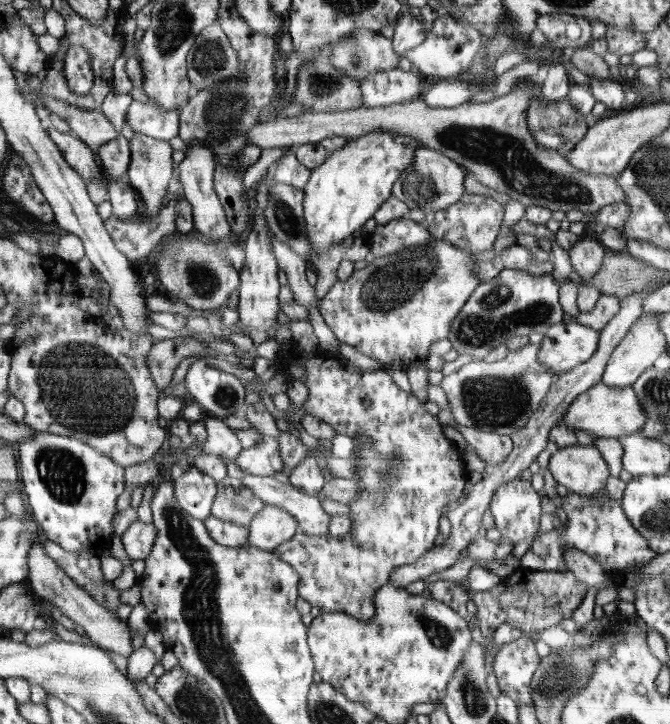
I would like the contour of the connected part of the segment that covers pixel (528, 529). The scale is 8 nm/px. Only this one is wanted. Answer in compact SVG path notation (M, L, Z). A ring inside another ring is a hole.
M518 478L497 487L489 509L494 516L496 529L502 535L501 541L516 545L525 538L536 536L540 530L540 496L536 494L531 481Z

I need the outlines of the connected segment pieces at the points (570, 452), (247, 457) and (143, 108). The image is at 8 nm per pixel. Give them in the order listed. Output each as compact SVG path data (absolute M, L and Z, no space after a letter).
M570 445L550 449L544 459L548 461L548 468L555 481L566 486L568 491L585 496L594 496L606 486L611 470L604 455L592 445Z
M260 434L261 443L242 449L235 459L239 467L248 474L269 478L275 472L286 472L285 460L279 450L278 438Z
M133 101L126 112L126 122L134 133L170 141L179 136L180 116L177 111Z

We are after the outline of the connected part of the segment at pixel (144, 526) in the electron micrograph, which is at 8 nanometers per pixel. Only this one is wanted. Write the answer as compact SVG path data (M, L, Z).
M140 517L132 522L121 536L124 551L130 557L130 561L146 561L157 542L157 534L158 528L154 527L153 522L144 523L140 520Z

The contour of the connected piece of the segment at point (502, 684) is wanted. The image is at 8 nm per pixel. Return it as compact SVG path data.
M523 636L505 644L494 654L494 661L489 666L489 673L493 672L496 675L496 679L498 679L500 691L520 704L531 704L533 702L530 681L532 681L532 677L534 677L536 669L538 669L538 665L541 662L534 643L535 640L531 637Z

